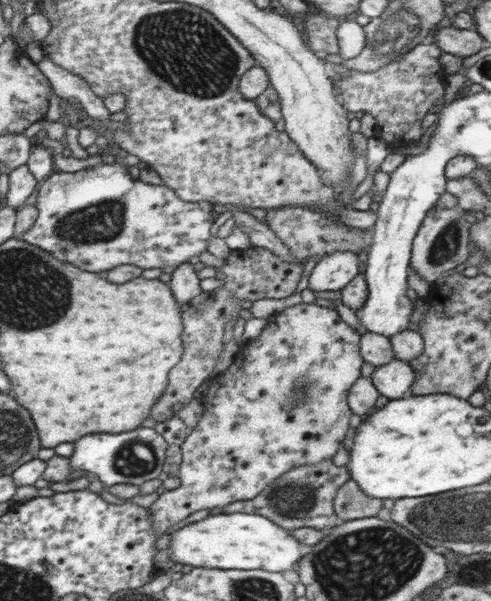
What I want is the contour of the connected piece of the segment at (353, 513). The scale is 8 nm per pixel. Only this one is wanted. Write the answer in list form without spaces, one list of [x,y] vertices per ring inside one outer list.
[[[352,479],[338,488],[333,503],[336,515],[343,521],[374,517],[383,507],[382,499],[364,495]]]

